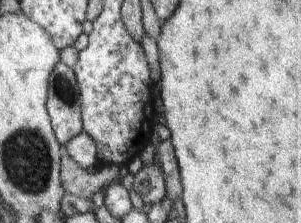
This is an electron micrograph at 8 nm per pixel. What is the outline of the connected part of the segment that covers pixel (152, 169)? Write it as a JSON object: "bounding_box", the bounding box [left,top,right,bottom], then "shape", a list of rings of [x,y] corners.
{"bounding_box":[132,159,167,207],"shape":[[[154,159],[144,163],[143,168],[137,172],[134,178],[132,188],[139,193],[146,207],[166,198],[167,186],[164,173]]]}

